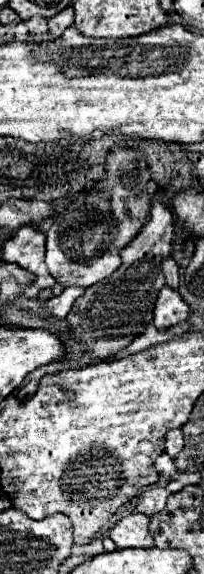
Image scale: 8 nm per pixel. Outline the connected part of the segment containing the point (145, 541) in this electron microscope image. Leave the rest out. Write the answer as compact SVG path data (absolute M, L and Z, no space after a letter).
M132 512L130 516L122 518L110 530L110 538L114 540L116 548L146 548L154 546L154 540L148 532L150 518L146 514Z

